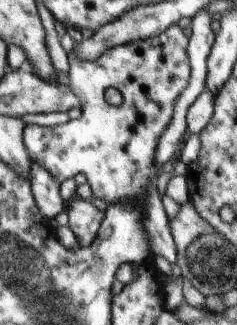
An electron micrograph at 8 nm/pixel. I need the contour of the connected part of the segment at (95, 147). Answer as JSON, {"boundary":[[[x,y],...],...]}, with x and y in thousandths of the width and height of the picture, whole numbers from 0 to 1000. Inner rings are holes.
{"boundary":[[[734,68],[667,111],[489,138],[397,185],[346,185],[329,166],[312,166],[308,154],[287,160],[291,268],[346,314],[342,357],[295,366],[278,382],[249,382],[215,394],[122,382],[101,388],[97,418],[131,492],[186,511],[253,569],[278,548],[312,548],[321,535],[354,532],[367,563],[388,582],[388,597],[397,597],[397,612],[418,609],[451,628],[506,628],[506,622],[540,628],[549,622],[557,634],[591,634],[591,646],[608,646],[608,708],[633,732],[641,794],[675,785],[722,812],[747,800],[747,763],[726,714],[717,714],[705,649],[658,572],[671,514],[658,511],[650,474],[658,474],[675,418],[692,412],[700,388],[726,375],[734,326],[743,326],[759,289],[785,277],[793,246],[810,234],[789,166],[793,132],[797,117],[776,108],[759,74]],[[456,271],[489,271],[506,283],[515,320],[477,326],[443,308],[439,289]]]}

